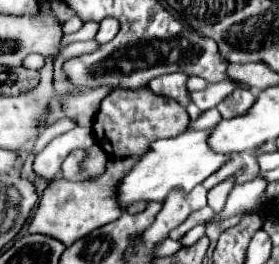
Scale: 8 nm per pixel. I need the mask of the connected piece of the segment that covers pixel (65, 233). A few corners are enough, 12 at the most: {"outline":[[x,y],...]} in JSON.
{"outline":[[131,159],[93,181],[53,179],[29,233],[65,247],[117,219],[109,187]]}

